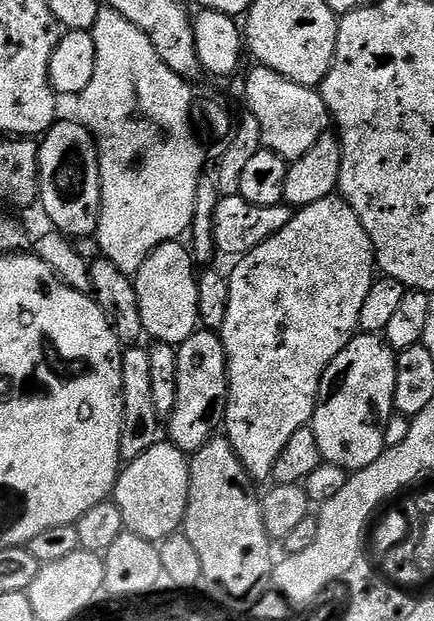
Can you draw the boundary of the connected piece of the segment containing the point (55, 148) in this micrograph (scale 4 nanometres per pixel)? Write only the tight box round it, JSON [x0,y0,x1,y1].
[39,119,101,239]

